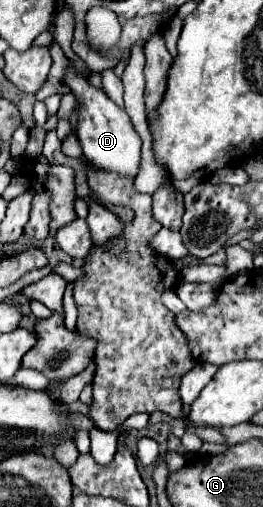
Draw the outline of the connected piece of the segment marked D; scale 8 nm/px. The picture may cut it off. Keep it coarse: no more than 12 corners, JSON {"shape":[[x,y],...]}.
{"shape":[[68,61],[88,163],[136,177],[140,137],[104,89]]}

